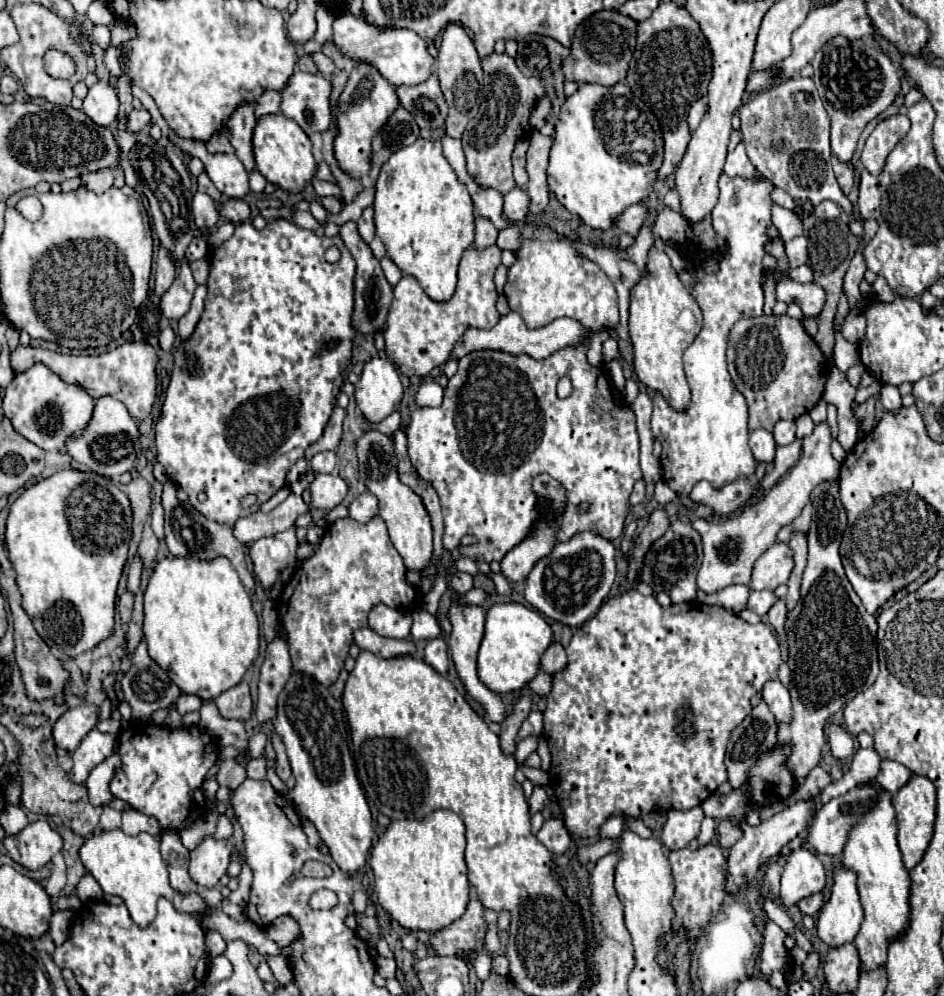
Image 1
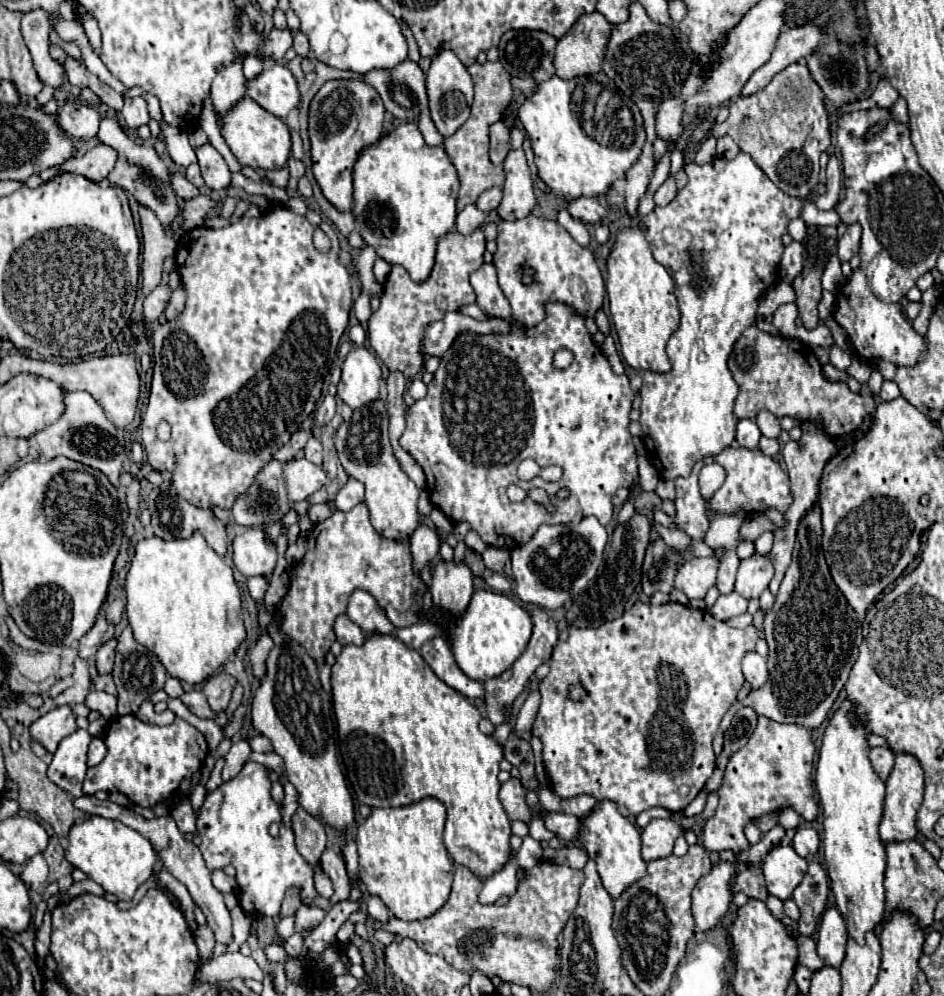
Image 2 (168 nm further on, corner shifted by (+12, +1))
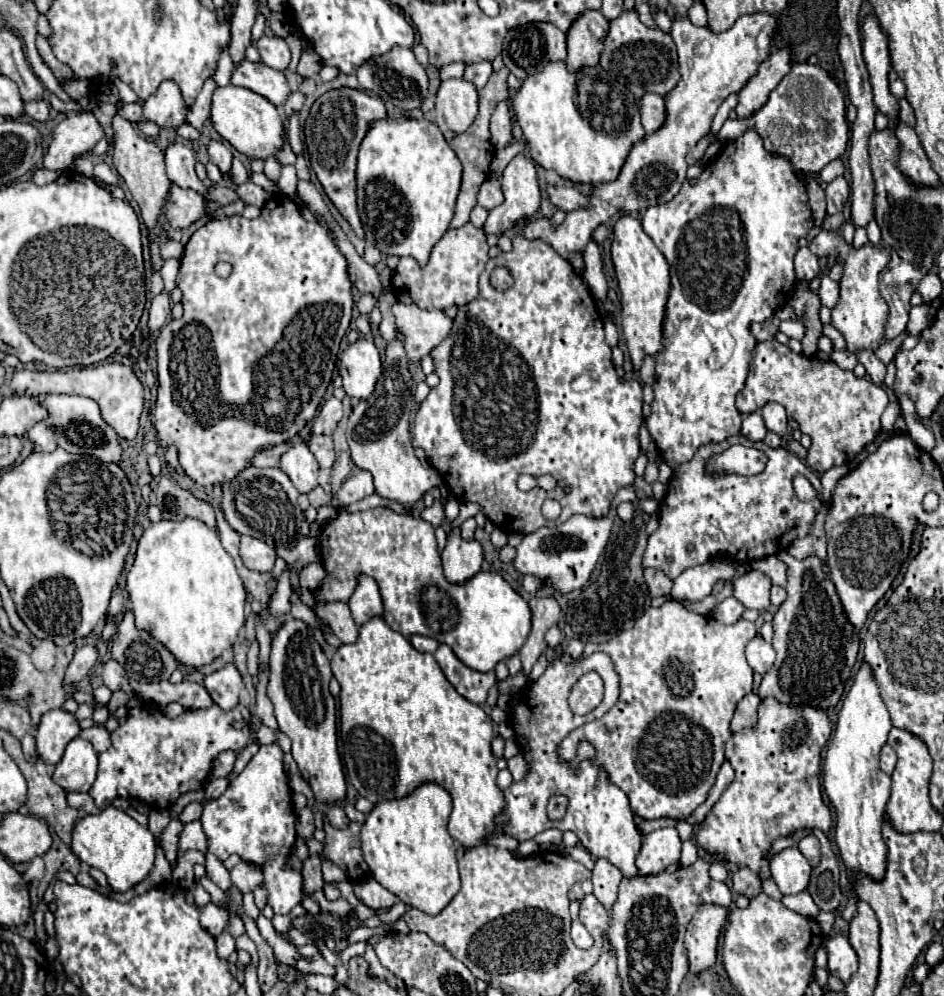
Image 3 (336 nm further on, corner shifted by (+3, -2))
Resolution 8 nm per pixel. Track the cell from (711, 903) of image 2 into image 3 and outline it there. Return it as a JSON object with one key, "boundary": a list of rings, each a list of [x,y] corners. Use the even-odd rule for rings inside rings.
{"boundary":[[[701,906],[685,932],[689,974],[699,976],[713,968],[717,958],[717,938],[727,922],[727,910],[721,906]]]}

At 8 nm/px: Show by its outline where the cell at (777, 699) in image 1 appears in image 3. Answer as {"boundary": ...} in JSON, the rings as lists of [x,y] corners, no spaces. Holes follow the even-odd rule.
{"boundary":[[[759,634],[755,638],[751,638],[751,642],[747,642],[747,662],[749,666],[759,672],[765,674],[773,662],[775,662],[775,650],[769,642],[765,642]]]}

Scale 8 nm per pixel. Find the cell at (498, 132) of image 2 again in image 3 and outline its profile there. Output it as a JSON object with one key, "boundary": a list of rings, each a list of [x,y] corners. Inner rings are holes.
{"boundary":[[[499,102],[491,116],[491,142],[497,150],[503,150],[511,140],[511,116],[509,106],[505,102]]]}

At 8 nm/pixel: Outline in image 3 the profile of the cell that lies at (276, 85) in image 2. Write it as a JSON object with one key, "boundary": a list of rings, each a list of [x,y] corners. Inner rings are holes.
{"boundary":[[[241,60],[231,70],[231,84],[249,88],[249,90],[265,96],[275,106],[283,104],[291,92],[283,72],[277,72],[261,62],[247,62],[247,60]]]}

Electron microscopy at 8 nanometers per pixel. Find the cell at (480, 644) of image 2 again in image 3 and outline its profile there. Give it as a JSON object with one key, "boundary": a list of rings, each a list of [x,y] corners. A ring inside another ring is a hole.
{"boundary":[[[389,508],[363,512],[341,510],[319,536],[321,560],[329,572],[319,598],[347,602],[355,590],[357,572],[375,578],[383,596],[385,622],[403,636],[429,636],[451,646],[455,656],[477,672],[489,672],[499,660],[507,660],[531,632],[529,604],[497,572],[479,572],[463,584],[447,582],[437,550],[435,528],[423,518],[397,514]],[[427,586],[435,586],[435,598],[421,598]]]}

